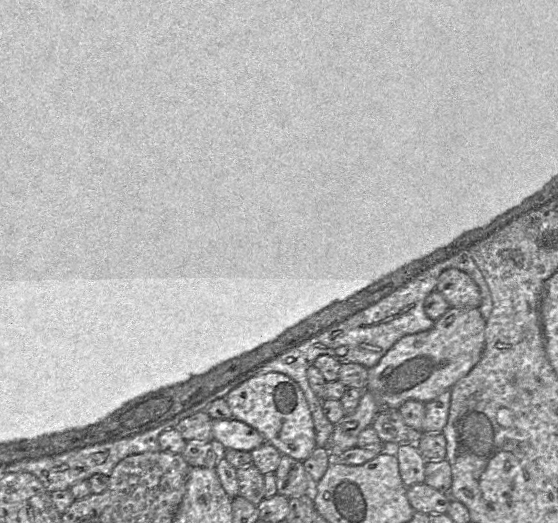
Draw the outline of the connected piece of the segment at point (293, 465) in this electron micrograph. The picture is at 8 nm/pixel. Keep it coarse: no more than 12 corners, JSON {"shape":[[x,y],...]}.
{"shape":[[281,456],[277,494],[293,498],[312,491],[302,461]]}

